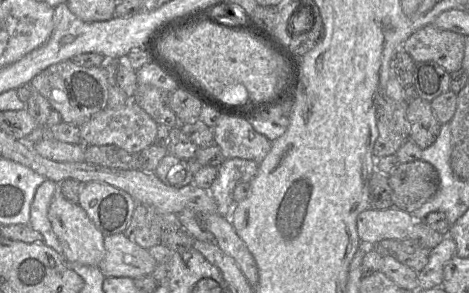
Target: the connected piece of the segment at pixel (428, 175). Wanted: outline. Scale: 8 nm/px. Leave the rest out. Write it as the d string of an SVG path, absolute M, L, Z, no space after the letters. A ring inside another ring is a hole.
M416 160L399 164L389 175L393 207L413 213L438 191L440 178L429 162Z

